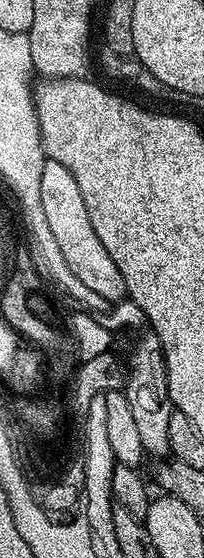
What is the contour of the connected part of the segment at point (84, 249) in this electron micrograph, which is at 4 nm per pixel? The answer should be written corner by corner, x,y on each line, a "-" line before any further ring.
47,158
41,170
41,206
45,213
45,222
49,222
49,230
61,250
61,258
65,258
65,266
73,270
73,274
100,301
108,300
114,306
128,299
125,278
121,270
109,258
109,250
101,246
101,238
97,238
97,230
93,230
93,222
89,222
89,210
85,210
85,198
81,198
81,186
77,186
77,178
61,162

